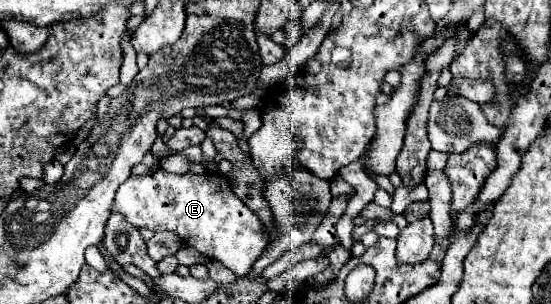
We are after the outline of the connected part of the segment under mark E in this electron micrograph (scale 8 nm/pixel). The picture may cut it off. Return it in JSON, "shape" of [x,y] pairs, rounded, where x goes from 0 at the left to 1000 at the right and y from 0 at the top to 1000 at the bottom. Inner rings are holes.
{"shape":[[[283,556],[269,576],[236,576],[207,648],[203,694],[229,707],[243,747],[265,747],[276,760],[316,760],[327,786],[370,832],[374,845],[399,859],[432,911],[454,898],[461,859],[486,806],[483,753],[475,727],[457,701],[417,622],[407,576],[316,576],[301,556]]]}

